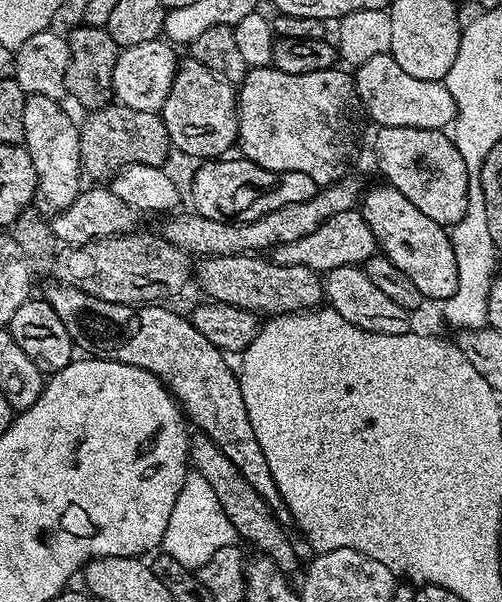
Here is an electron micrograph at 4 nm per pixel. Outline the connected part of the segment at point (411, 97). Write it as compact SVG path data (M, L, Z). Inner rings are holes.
M391 54L370 58L370 62L359 65L354 72L357 94L361 105L366 109L366 116L380 128L438 128L447 129L456 118L456 103L448 87L441 81L422 81L406 74Z

